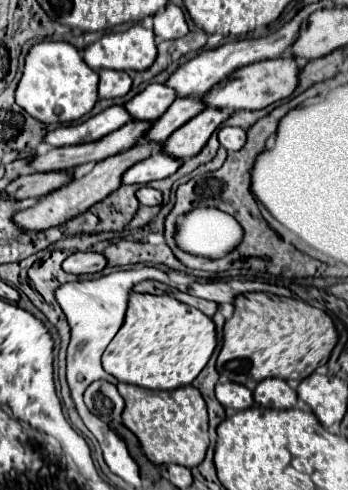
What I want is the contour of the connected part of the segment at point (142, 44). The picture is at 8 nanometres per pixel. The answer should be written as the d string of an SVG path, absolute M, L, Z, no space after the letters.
M132 25L120 33L108 33L84 49L84 61L94 69L146 71L158 57L158 43L152 29Z

